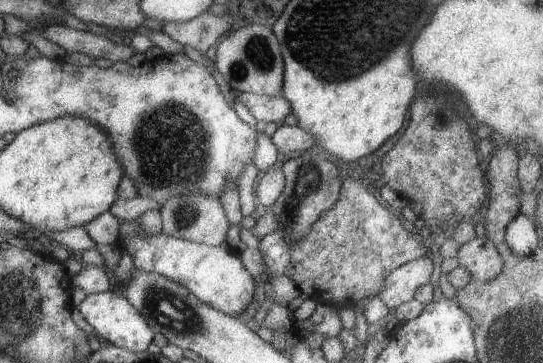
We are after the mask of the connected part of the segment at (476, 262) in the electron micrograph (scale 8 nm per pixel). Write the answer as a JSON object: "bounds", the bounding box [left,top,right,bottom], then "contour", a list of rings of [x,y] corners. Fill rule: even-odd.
{"bounds":[457,235,504,282],"contour":[[[485,235],[476,236],[459,247],[457,258],[471,278],[480,282],[494,280],[502,272],[504,264],[497,246]]]}

